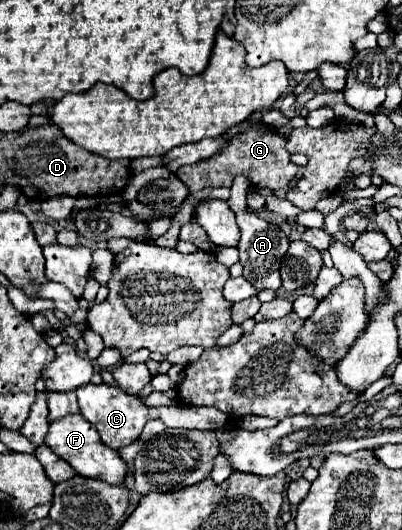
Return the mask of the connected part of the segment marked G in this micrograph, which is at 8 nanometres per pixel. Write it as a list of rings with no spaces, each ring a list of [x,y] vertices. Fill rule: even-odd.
[[[248,127],[246,131],[236,135],[228,145],[224,145],[220,153],[194,165],[180,167],[176,175],[184,185],[188,185],[192,195],[206,187],[232,187],[236,175],[246,175],[250,179],[250,185],[256,189],[270,189],[272,193],[278,193],[292,185],[292,181],[300,175],[300,167],[290,161],[290,153],[286,151],[286,139],[280,133],[274,133],[274,129],[268,127]]]

